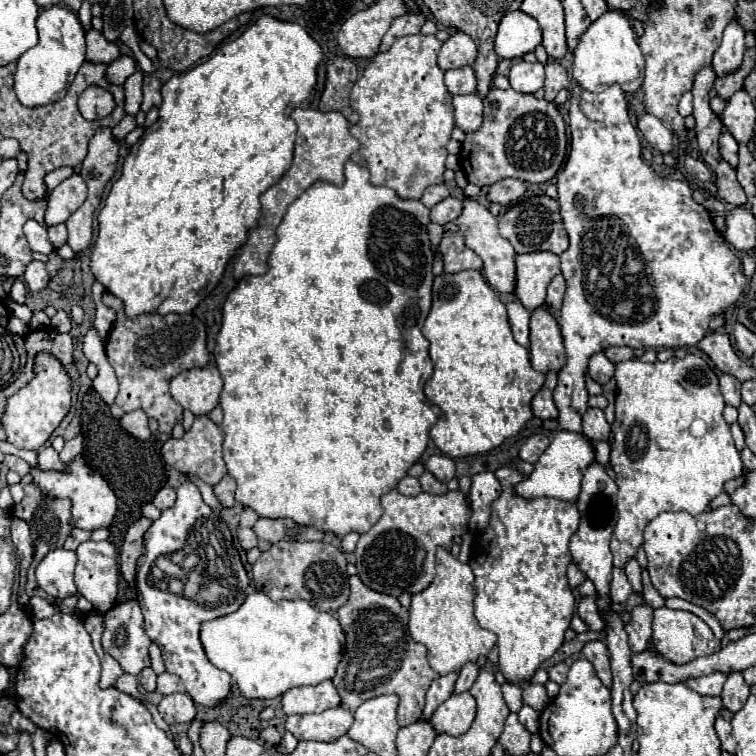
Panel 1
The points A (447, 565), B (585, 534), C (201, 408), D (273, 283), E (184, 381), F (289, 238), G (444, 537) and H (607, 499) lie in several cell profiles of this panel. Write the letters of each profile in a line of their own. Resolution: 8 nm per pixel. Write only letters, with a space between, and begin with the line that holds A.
A
B H
C E
D F
G

